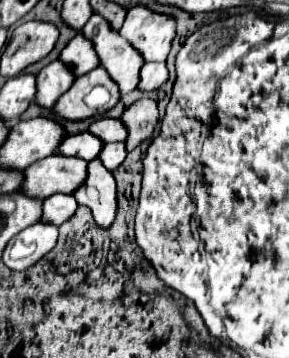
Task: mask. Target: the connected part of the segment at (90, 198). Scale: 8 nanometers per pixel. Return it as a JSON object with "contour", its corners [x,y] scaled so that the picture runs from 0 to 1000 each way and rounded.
{"contour":[[[315,447],[301,475],[301,508],[253,542],[273,570],[315,581],[336,631],[377,637],[405,603],[405,508],[391,486],[349,458]]]}

